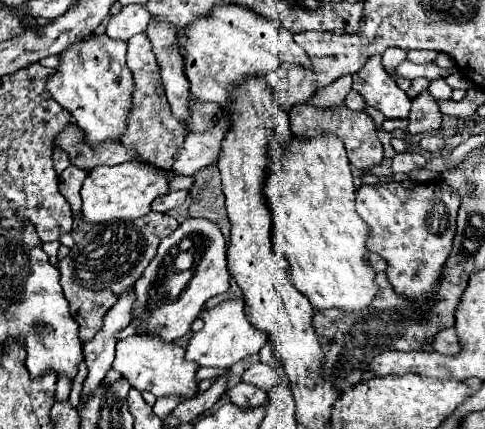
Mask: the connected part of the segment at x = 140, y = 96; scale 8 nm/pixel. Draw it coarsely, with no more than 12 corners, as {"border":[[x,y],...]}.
{"border":[[147,35],[127,41],[135,89],[125,147],[171,169],[185,129]]}

